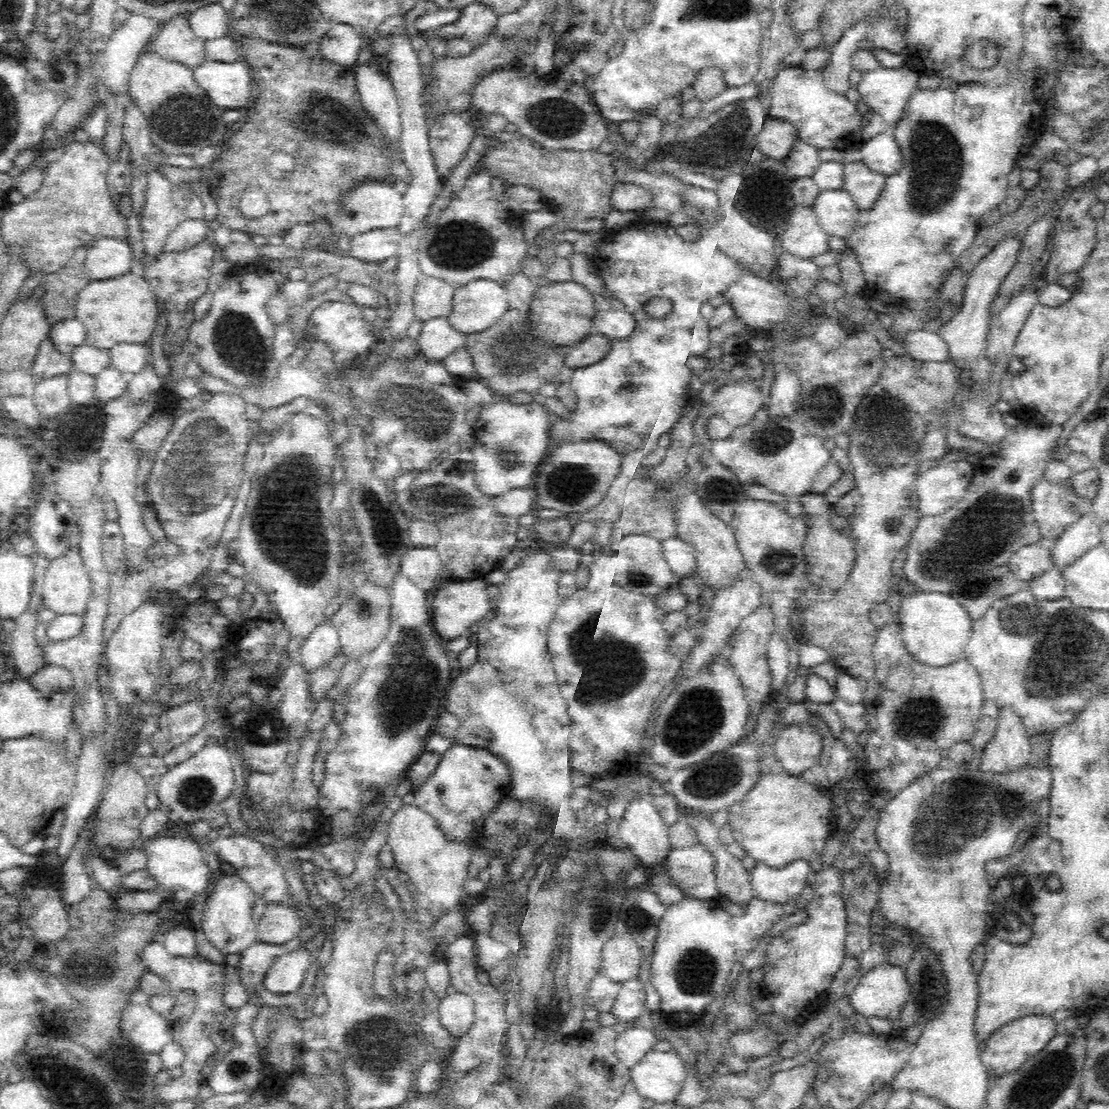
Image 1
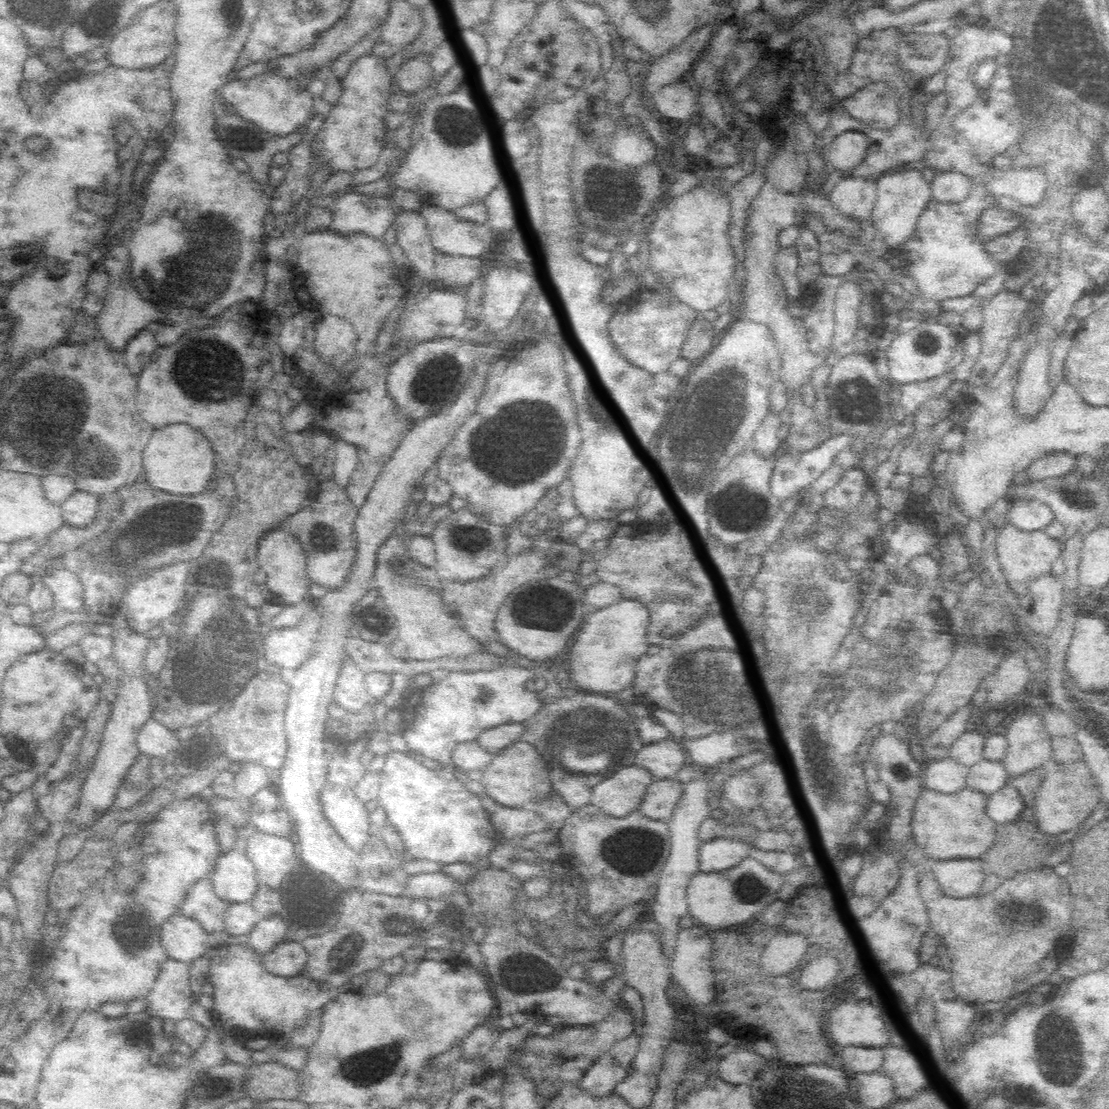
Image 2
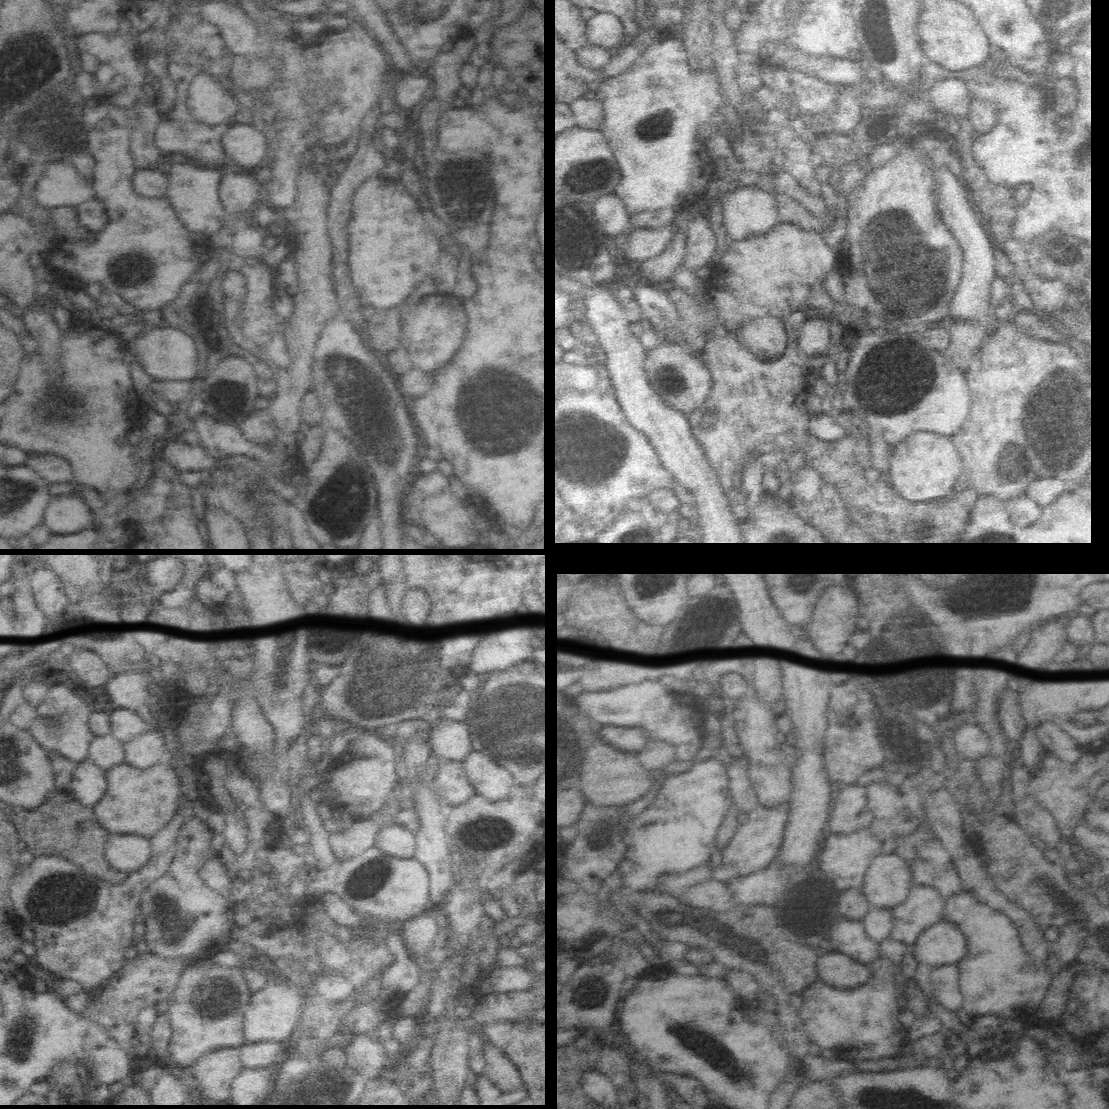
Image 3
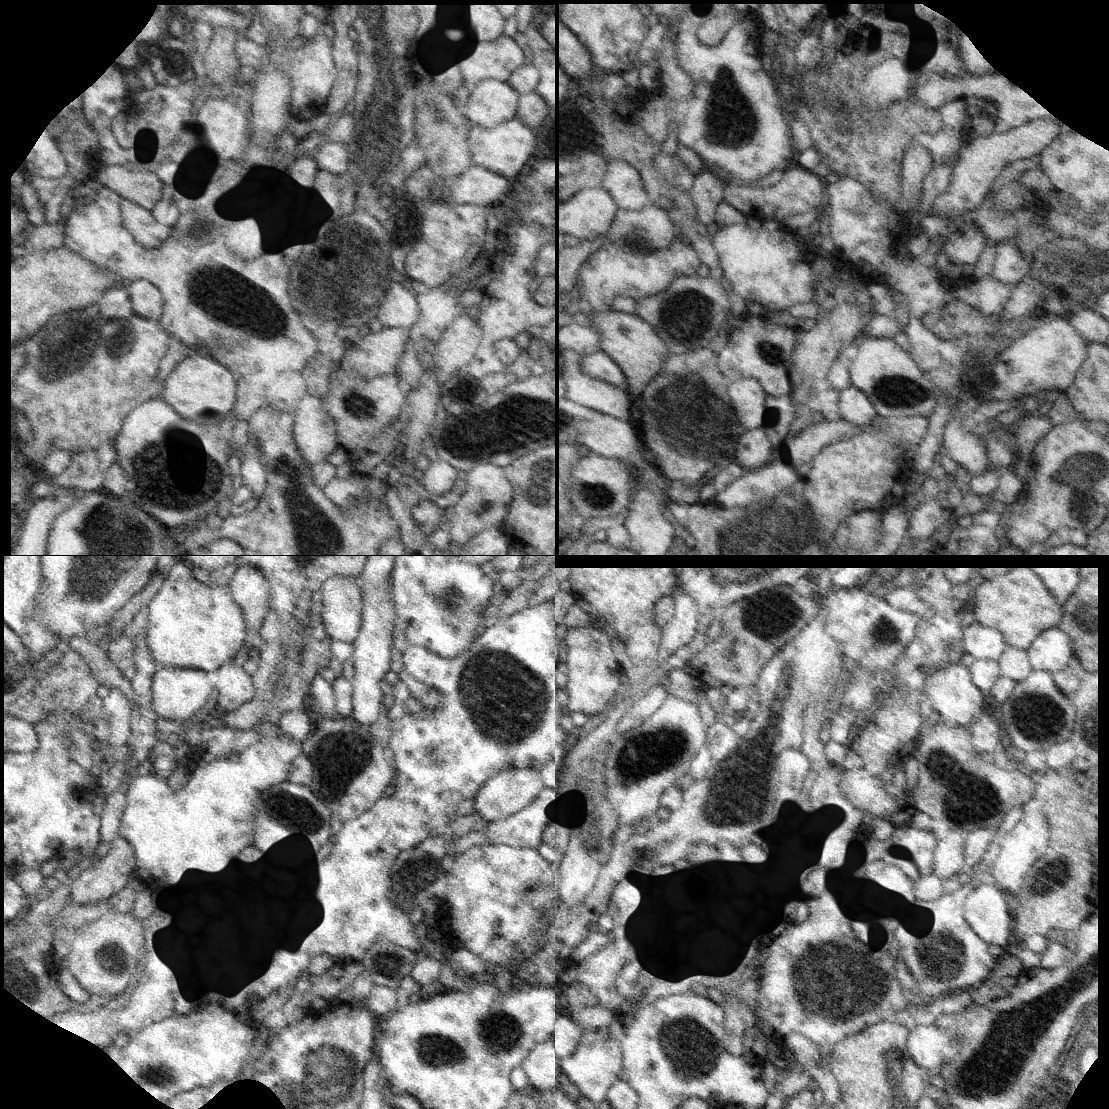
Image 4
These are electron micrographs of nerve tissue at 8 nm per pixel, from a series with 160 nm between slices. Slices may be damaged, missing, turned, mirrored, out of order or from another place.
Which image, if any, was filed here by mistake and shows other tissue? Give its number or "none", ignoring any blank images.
none

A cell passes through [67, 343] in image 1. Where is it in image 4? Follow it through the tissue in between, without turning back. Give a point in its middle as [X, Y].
[1050, 651]

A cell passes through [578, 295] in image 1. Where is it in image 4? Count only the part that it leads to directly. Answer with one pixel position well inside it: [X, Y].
[630, 340]

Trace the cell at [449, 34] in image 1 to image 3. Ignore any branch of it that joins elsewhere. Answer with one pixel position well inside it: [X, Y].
[503, 1075]

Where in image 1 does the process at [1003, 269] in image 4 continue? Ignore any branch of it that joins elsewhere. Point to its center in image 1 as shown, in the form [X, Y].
[342, 44]

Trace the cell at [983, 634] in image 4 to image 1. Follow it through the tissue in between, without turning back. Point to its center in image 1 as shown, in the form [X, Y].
[127, 357]

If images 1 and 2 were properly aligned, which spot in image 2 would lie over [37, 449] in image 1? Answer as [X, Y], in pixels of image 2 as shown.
[1056, 693]

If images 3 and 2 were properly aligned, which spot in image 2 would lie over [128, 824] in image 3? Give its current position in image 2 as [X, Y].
[954, 846]

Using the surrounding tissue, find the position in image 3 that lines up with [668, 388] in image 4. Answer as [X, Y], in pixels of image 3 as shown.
[573, 759]

